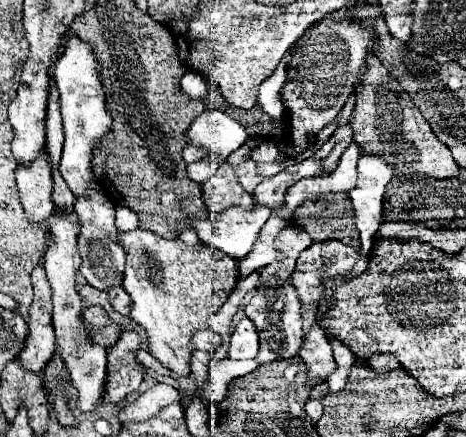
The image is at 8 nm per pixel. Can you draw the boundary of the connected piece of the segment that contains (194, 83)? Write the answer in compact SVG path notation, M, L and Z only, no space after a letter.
M188 71L182 81L180 81L180 87L182 91L188 95L188 97L194 97L194 99L204 99L206 97L206 83L202 79L202 75L194 73L194 71Z

